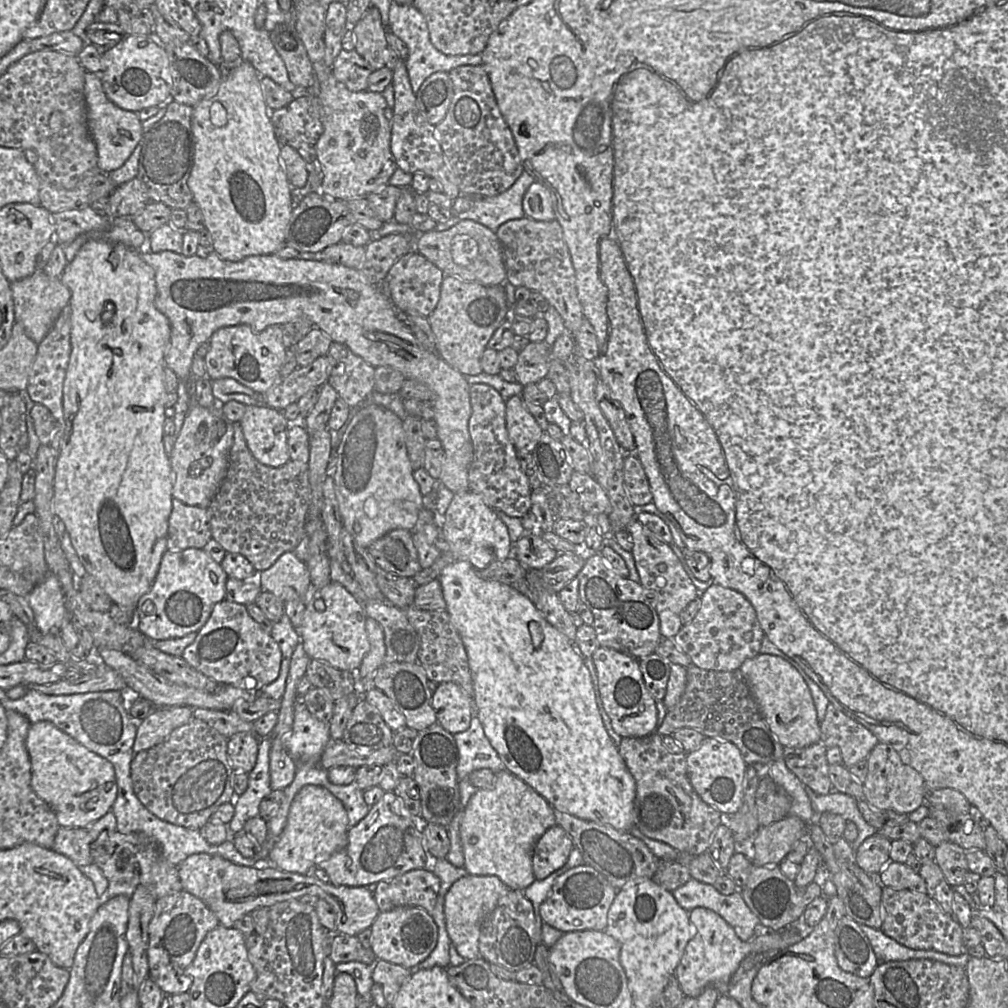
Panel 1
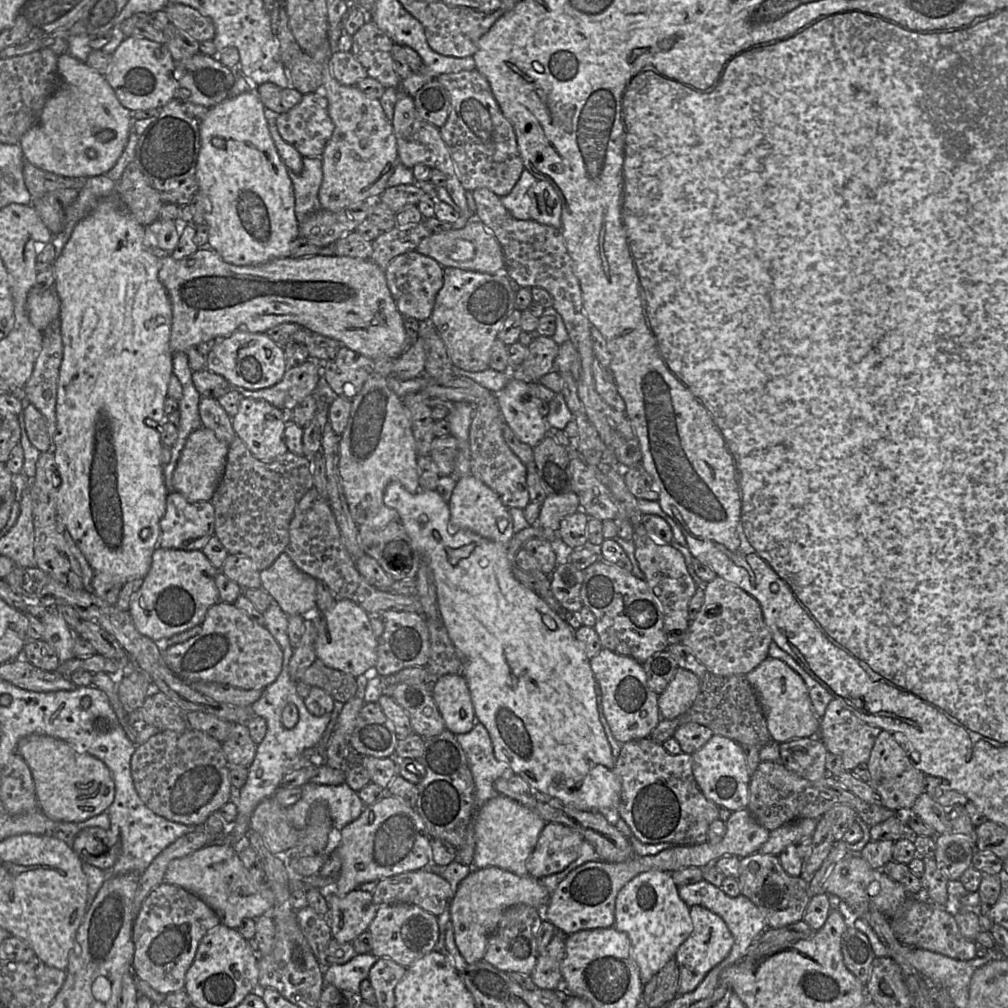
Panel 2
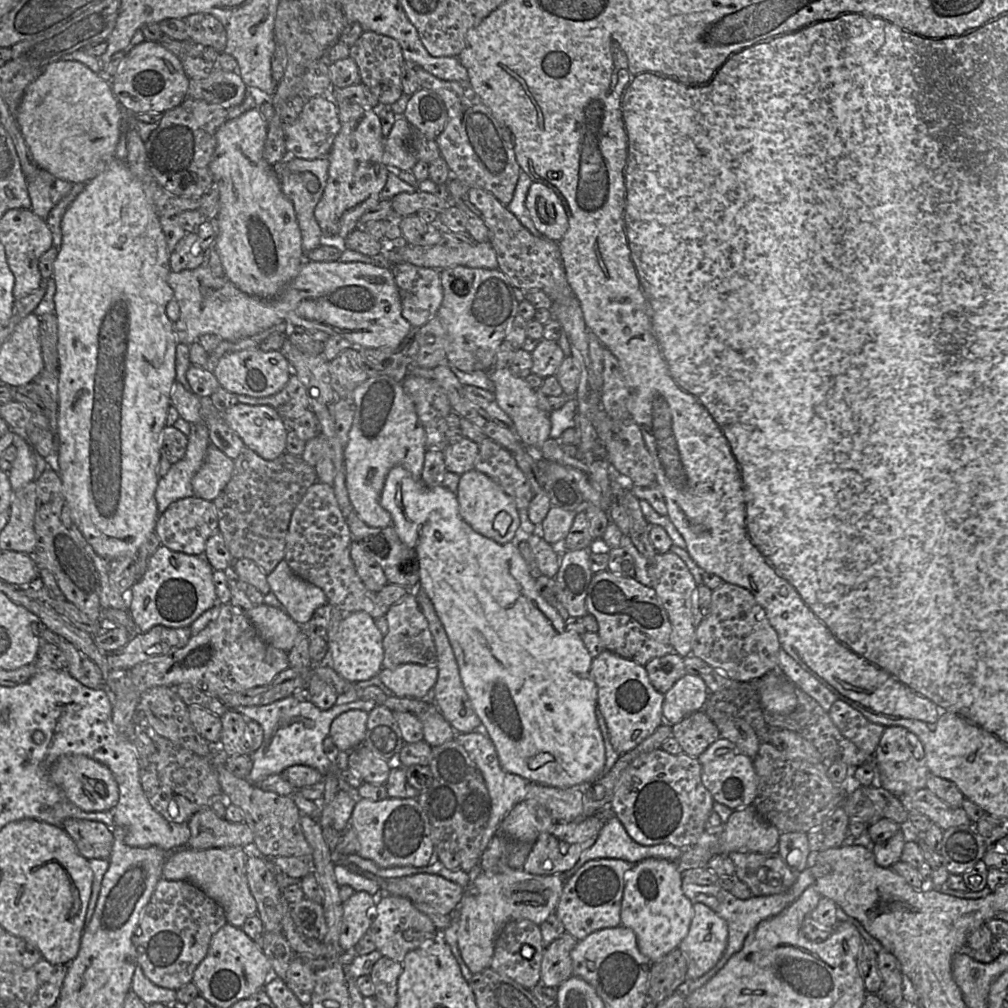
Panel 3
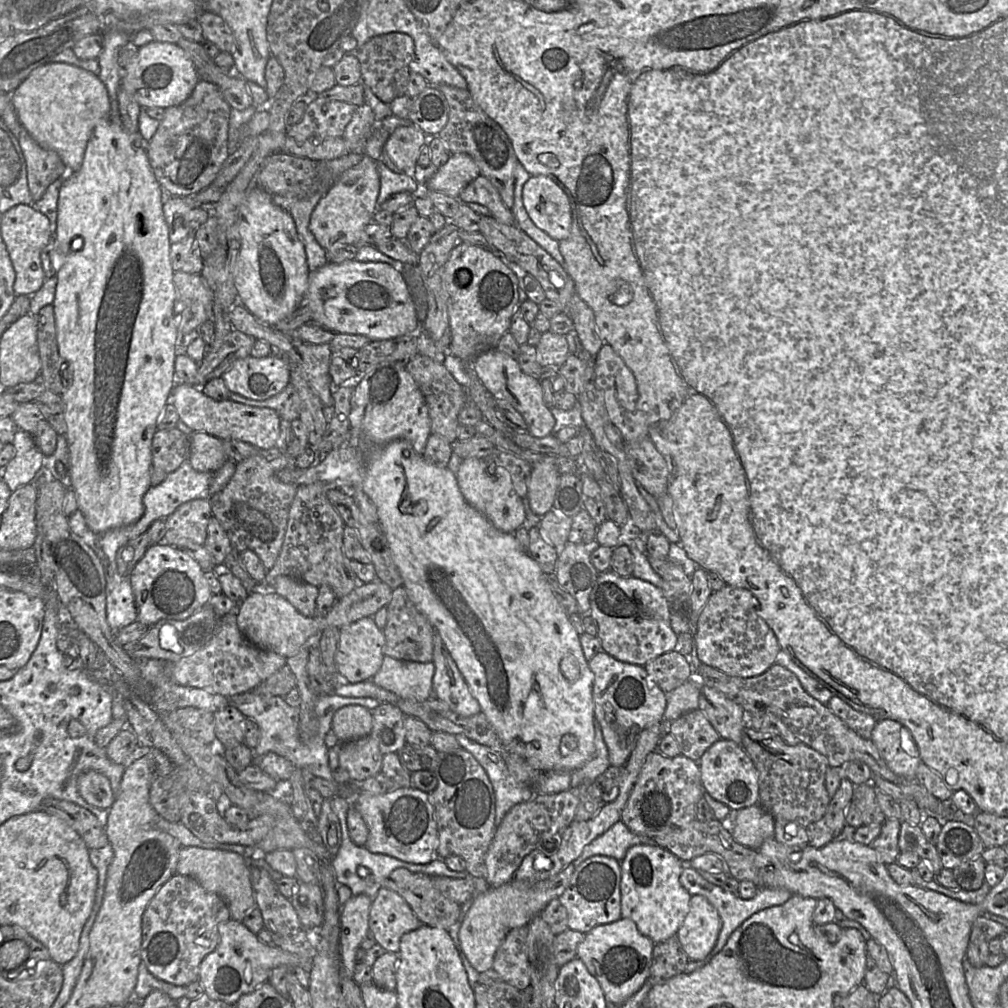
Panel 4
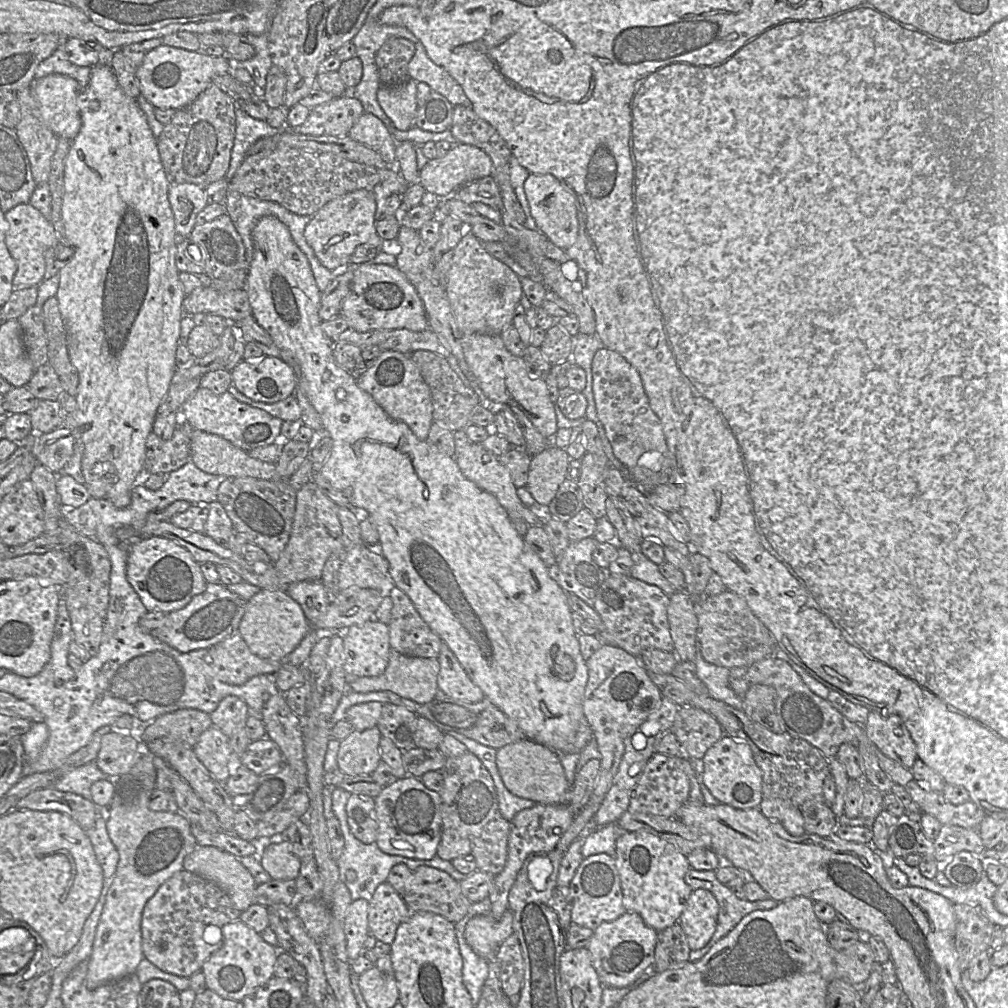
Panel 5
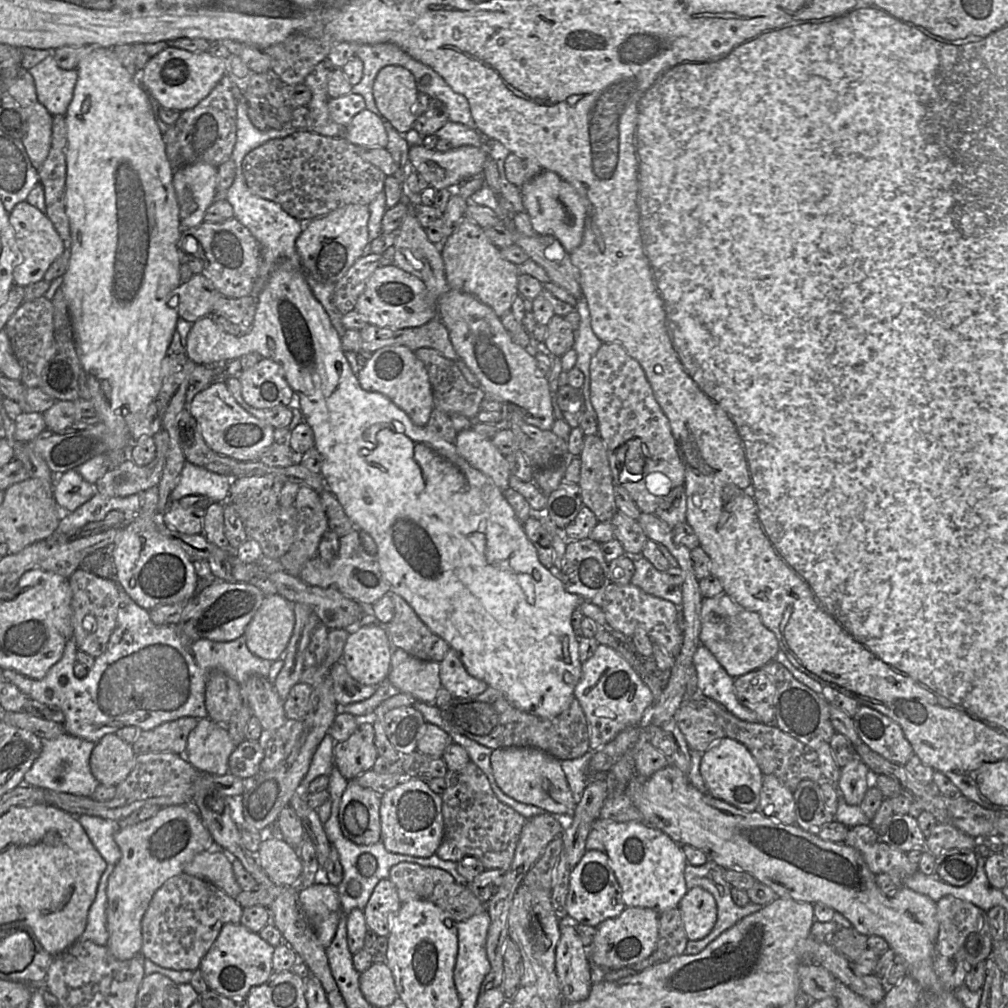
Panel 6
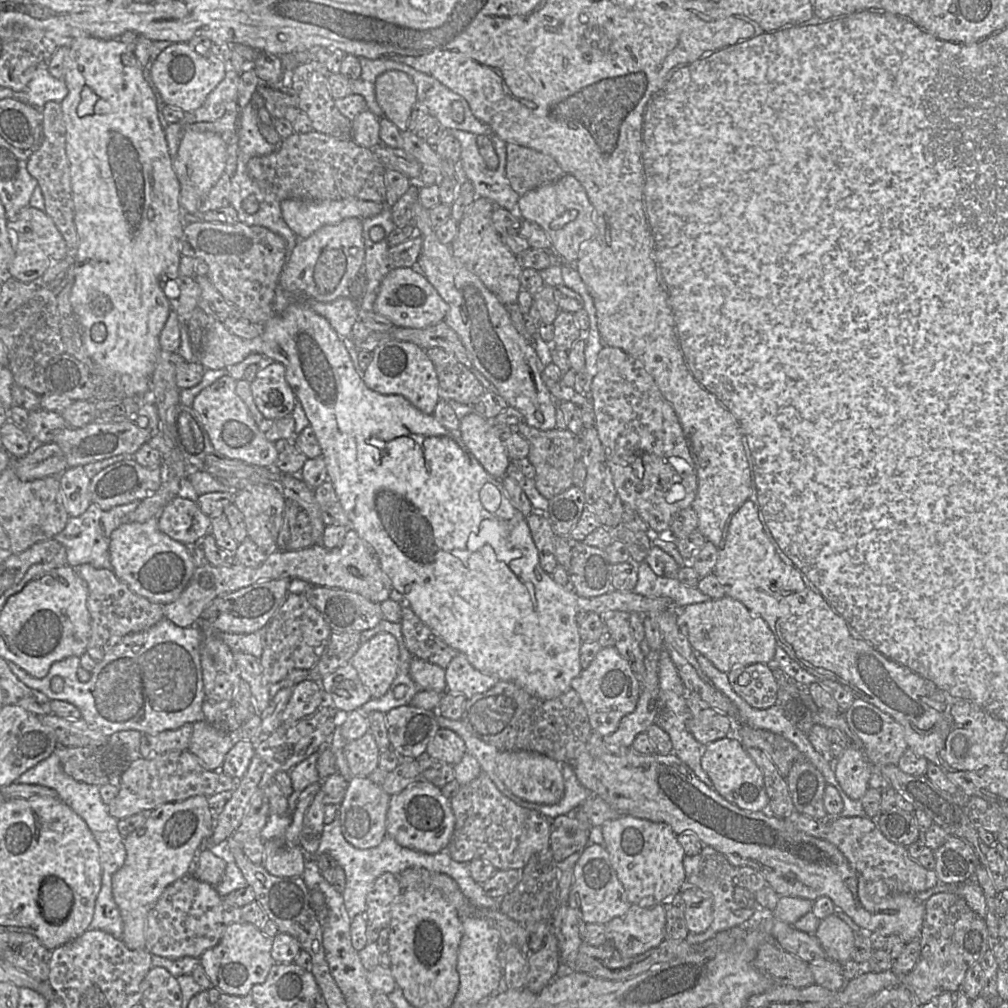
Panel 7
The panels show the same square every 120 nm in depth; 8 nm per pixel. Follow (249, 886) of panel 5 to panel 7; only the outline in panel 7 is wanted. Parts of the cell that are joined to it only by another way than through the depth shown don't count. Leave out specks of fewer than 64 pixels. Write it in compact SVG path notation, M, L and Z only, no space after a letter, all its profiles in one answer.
M203 847L196 855L192 874L199 880L212 886L217 885L223 879L227 861L224 859L224 847Z

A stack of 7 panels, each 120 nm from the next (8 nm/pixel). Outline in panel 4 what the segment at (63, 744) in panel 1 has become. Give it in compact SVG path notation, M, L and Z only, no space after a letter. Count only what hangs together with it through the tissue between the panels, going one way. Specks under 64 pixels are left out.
M87 770L79 775L77 786L79 794L87 803L107 810L112 806L114 794L105 775L95 770Z

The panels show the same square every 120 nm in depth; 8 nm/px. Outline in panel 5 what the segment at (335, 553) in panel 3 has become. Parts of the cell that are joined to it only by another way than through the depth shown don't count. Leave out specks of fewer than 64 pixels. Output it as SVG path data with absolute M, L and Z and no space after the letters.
M312 482L306 483L296 496L296 507L289 541L280 558L273 563L286 585L293 582L320 581L325 562L331 556L342 559L346 549L342 544L342 528L338 507Z

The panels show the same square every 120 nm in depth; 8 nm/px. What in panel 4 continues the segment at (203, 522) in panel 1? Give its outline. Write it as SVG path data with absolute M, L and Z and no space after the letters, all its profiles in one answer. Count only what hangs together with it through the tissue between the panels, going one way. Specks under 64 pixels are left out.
M210 498L194 499L181 504L166 518L166 533L161 542L175 547L178 539L185 538L195 544L203 545L206 540L208 524L212 516Z

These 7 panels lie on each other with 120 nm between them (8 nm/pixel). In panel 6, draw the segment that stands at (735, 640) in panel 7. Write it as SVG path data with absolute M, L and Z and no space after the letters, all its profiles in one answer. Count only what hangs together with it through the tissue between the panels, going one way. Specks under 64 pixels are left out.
M726 593L703 598L700 641L734 679L762 668L774 660L780 650L775 633L763 624L760 615L744 608Z

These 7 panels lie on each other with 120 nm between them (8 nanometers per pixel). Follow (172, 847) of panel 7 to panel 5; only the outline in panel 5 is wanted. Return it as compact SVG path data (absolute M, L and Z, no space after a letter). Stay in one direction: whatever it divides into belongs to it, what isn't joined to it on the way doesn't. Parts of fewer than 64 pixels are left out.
M142 749L129 773L115 779L117 792L106 809L107 832L119 853L119 860L88 959L85 985L89 989L136 972L144 958L141 935L144 906L160 885L183 869L185 856L198 846L191 832L192 825L183 814L148 808L157 773L153 757L151 752Z

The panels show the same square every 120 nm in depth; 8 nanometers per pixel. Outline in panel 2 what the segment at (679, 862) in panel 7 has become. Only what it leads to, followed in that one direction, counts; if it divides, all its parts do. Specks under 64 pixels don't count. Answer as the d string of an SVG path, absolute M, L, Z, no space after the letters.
M650 870L639 874L619 891L615 902L615 924L613 927L626 933L630 938L631 957L639 968L643 985L647 984L656 973L675 958L679 947L693 931L690 907L679 897L678 886L674 883L670 873L659 870Z

